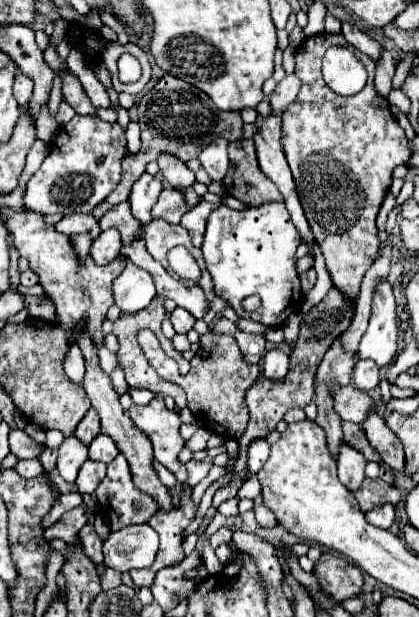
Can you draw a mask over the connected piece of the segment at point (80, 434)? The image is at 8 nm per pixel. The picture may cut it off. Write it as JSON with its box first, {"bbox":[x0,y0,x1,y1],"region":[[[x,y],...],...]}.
{"bbox":[73,409,99,445],"region":[[[93,409],[87,411],[87,415],[81,419],[81,423],[73,431],[73,435],[85,445],[89,445],[99,435],[99,419],[97,419],[97,413]]]}

